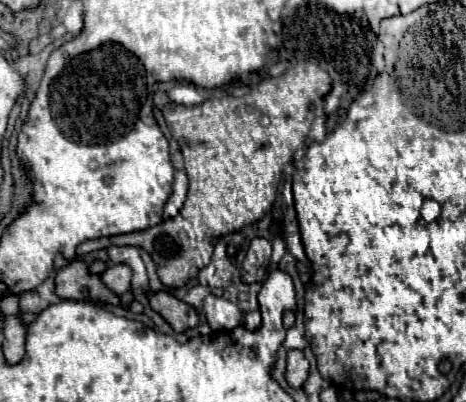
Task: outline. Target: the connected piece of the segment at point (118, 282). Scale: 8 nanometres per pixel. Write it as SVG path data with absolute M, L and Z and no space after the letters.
M115 265L115 267L109 267L103 275L101 275L101 281L115 293L115 295L123 295L129 291L129 285L131 285L131 271L127 265Z

